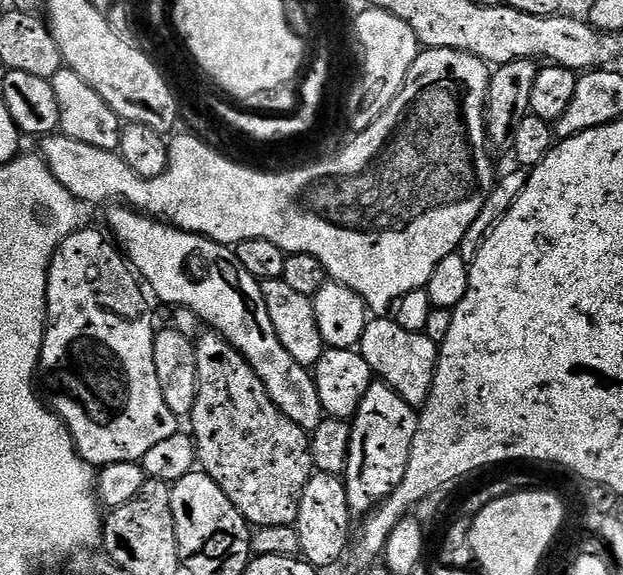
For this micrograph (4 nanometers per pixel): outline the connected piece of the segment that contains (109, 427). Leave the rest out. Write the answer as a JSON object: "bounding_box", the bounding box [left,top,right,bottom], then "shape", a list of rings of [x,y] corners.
{"bounding_box":[39,227,181,467],"shape":[[[80,227],[74,233],[64,237],[63,242],[55,248],[55,254],[51,256],[51,266],[47,272],[47,333],[43,337],[43,354],[39,357],[41,381],[43,377],[48,391],[55,396],[56,405],[53,405],[53,411],[67,424],[76,451],[92,467],[102,467],[122,461],[142,462],[145,451],[149,451],[156,443],[169,439],[169,435],[180,432],[181,429],[180,418],[175,417],[173,411],[169,411],[169,403],[165,403],[165,395],[161,395],[161,379],[157,379],[157,363],[153,363],[153,343],[157,324],[155,325],[155,317],[151,314],[146,299],[143,298],[144,286],[141,284],[140,278],[133,272],[126,256],[112,244],[108,234],[104,233]]]}

